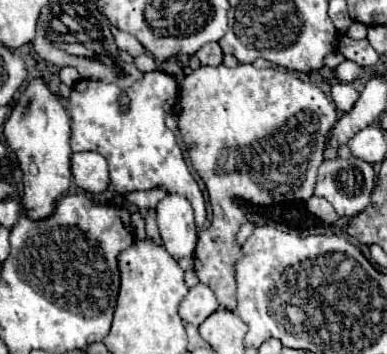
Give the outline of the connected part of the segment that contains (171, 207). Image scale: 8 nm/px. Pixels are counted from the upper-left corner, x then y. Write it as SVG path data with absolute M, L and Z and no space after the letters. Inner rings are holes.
M165 195L157 205L157 225L165 249L173 259L193 257L197 227L191 203L181 195Z

